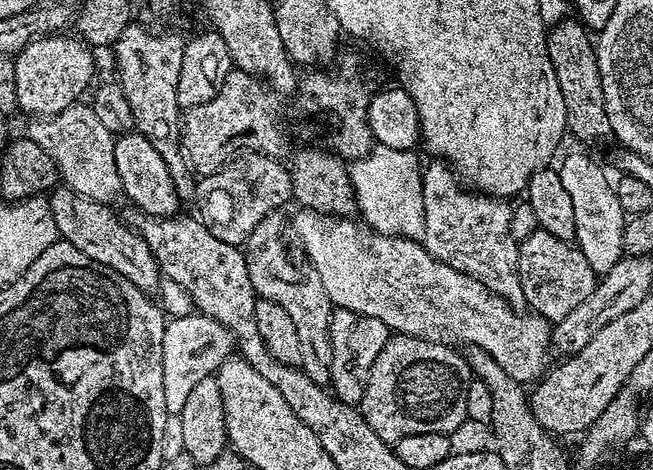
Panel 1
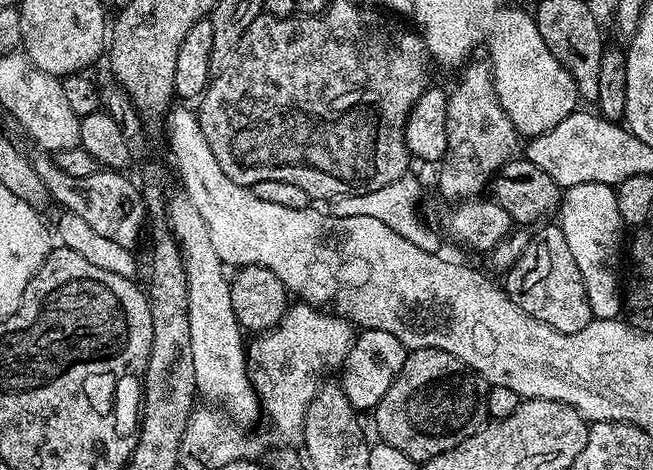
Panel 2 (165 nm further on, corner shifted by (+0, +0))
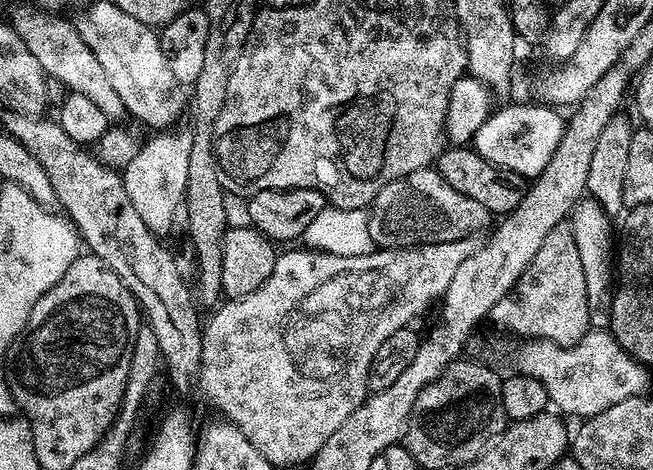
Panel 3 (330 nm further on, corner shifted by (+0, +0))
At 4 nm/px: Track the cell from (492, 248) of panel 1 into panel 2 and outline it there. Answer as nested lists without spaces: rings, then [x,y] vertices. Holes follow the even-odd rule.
[[[469,63],[467,67],[459,73],[460,81],[456,84],[456,89],[451,89],[448,98],[448,121],[446,122],[446,134],[448,135],[448,149],[444,159],[439,161],[440,168],[440,192],[451,202],[463,202],[481,195],[480,192],[489,187],[492,177],[500,171],[502,165],[513,159],[518,141],[518,133],[509,118],[508,112],[502,110],[502,106],[496,97],[496,91],[492,85],[492,70],[487,63]]]

